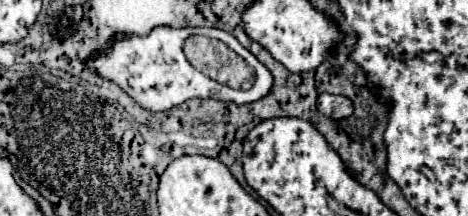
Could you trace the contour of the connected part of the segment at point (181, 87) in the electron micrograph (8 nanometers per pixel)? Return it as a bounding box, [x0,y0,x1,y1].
[86,27,272,111]

